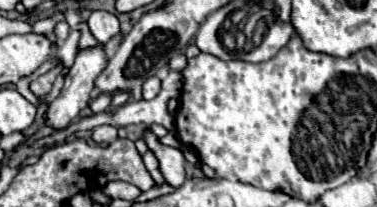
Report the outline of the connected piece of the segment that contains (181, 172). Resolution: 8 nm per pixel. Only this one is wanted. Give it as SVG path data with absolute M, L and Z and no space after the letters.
M149 131L143 139L147 141L147 147L159 159L159 171L163 173L165 181L171 187L179 189L185 183L185 165L187 165L187 161L183 157L183 153L179 149L171 149L171 147L161 145L159 139L157 139L157 135L153 131Z

